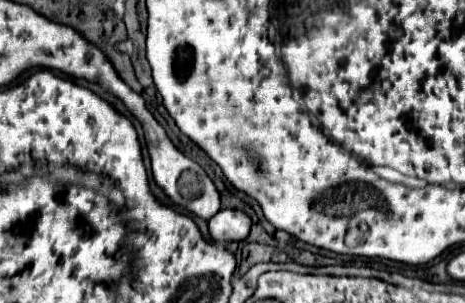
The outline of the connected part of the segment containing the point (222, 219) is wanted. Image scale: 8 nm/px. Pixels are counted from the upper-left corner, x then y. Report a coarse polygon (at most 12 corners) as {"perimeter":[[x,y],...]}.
{"perimeter":[[221,209],[209,219],[217,243],[243,241],[251,219]]}

